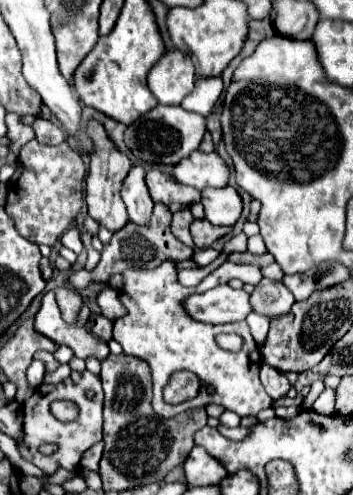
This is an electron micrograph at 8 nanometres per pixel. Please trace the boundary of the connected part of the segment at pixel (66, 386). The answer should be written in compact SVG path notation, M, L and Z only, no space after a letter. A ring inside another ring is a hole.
M72 371L72 375L58 385L40 385L40 389L34 391L32 399L24 401L24 405L22 405L22 411L24 411L22 439L20 439L20 443L16 443L20 455L26 461L40 467L46 475L54 475L56 469L60 469L60 467L74 471L78 467L84 451L102 439L102 403L104 403L104 393L102 393L100 377L90 371ZM86 389L92 389L96 393L94 399L86 399ZM56 399L72 399L80 407L78 419L72 423L60 423L50 413L50 403ZM44 443L54 443L58 447L54 451L54 455L40 453L40 445L44 445Z

